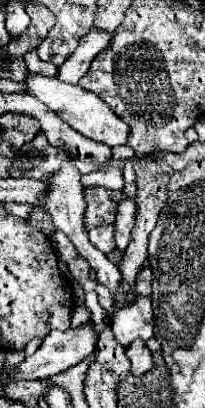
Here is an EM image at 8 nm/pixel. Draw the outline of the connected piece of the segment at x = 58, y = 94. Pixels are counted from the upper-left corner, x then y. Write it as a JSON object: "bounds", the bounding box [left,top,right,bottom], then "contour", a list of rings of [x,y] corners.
{"bounds":[25,71,129,147],"contour":[[[27,71],[25,79],[25,93],[37,97],[41,103],[45,103],[51,111],[55,111],[67,125],[71,125],[75,131],[79,131],[81,135],[105,143],[109,147],[115,145],[125,145],[127,137],[129,137],[129,127],[127,123],[123,123],[95,93],[81,89],[79,85],[69,85],[59,81],[57,77],[47,77],[47,75],[33,75],[31,71]]]}

